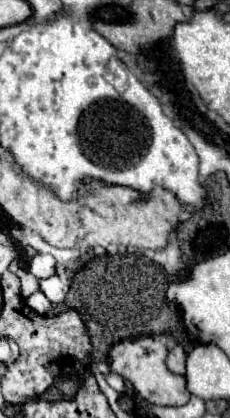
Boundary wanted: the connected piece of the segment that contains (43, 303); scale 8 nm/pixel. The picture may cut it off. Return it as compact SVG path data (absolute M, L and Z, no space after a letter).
M38 290L38 292L34 292L30 298L26 298L26 304L34 310L34 312L38 312L38 314L48 314L50 312L50 300L44 296L44 292L42 290Z

